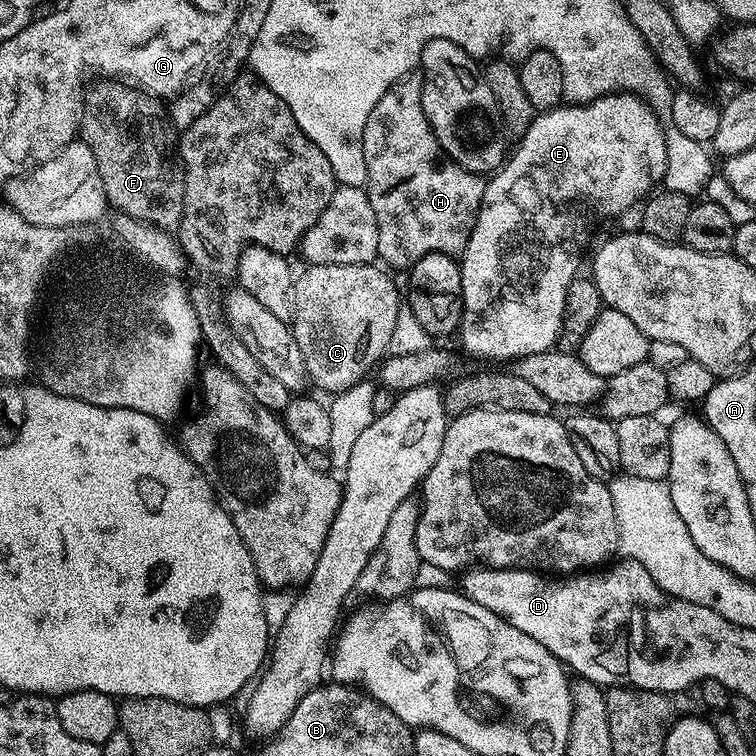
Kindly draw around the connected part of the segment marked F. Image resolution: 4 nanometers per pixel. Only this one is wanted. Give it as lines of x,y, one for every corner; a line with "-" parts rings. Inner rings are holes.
126,84
101,85
100,92
90,96
90,110
80,117
78,136
90,146
94,162
98,162
109,205
119,215
134,218
161,233
179,229
184,213
184,165
178,159
178,144
171,136
165,105
149,102

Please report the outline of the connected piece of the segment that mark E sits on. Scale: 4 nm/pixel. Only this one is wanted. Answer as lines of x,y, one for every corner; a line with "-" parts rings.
609,92
590,100
586,104
565,103
563,106
549,108
541,112
532,121
532,125
519,137
520,145
511,149
510,155
502,167
491,173
490,179
484,185
484,203
480,205
480,213
476,219
474,230
470,234
468,244
459,257
460,273
462,274
462,298
464,309
460,315
458,337
460,344
472,356
480,360
509,360
515,362
524,356
542,354
553,351
563,328
564,314
567,310
567,296
570,284
574,282
581,271
580,259
588,248
588,239
592,236
592,228
635,209
645,198
653,195
654,189
663,181
668,165
666,154
665,125
660,125
661,117
655,108
642,96
630,92

